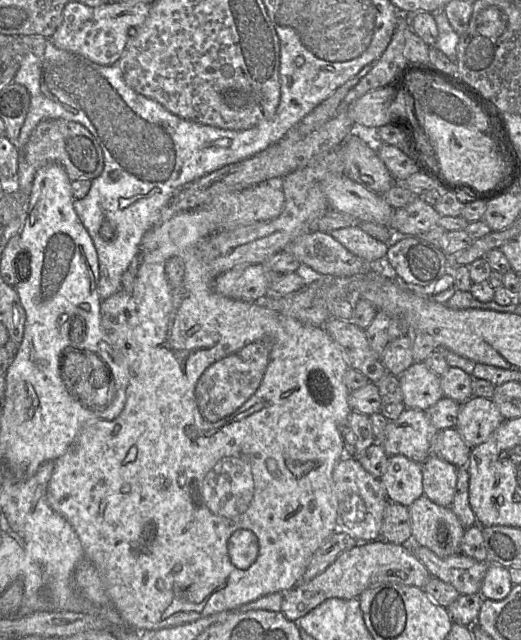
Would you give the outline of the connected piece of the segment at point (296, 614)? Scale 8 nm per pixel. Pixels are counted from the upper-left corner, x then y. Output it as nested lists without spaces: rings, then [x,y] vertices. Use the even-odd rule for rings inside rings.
[[[382,539],[357,543],[340,553],[321,574],[306,583],[299,583],[283,594],[281,612],[290,621],[297,621],[330,598],[353,599],[374,586],[392,583],[423,589],[431,579],[426,567],[414,556],[407,545],[397,545]]]

